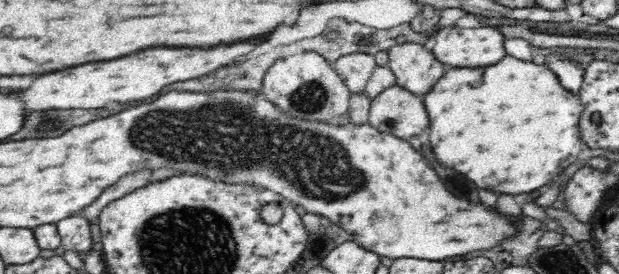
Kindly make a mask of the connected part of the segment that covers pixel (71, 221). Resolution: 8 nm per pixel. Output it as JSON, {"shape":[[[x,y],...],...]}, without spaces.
{"shape":[[[79,214],[67,217],[56,223],[65,250],[84,252],[92,247],[92,233],[89,221]]]}

